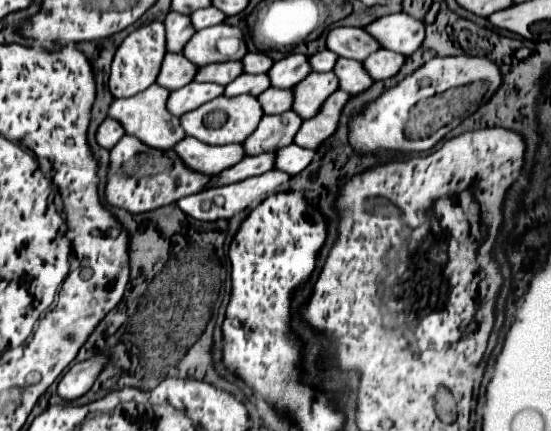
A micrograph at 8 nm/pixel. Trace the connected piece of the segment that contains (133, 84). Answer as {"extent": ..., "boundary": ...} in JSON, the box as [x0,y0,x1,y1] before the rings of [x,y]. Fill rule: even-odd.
{"extent":[109,22,167,98],"boundary":[[[151,22],[143,28],[137,28],[135,32],[131,32],[123,40],[123,44],[119,46],[119,50],[113,58],[113,64],[111,64],[111,76],[109,76],[111,94],[115,98],[129,98],[129,96],[143,92],[151,84],[155,84],[165,52],[167,50],[165,50],[165,26],[163,26],[163,22]]]}

